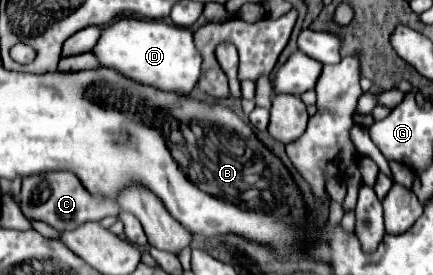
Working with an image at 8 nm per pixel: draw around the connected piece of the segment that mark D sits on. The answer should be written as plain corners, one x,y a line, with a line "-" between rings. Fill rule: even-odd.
121,18
115,24
101,30
101,38
93,48
101,66
115,68
125,76
131,76
137,82
145,82
157,86
161,90
173,92
191,92
201,76
203,58
193,42
193,32
181,26
153,22
153,20
137,20
137,18

